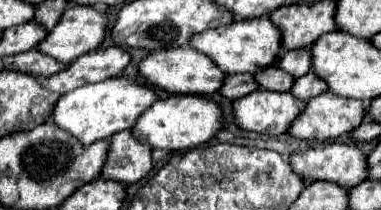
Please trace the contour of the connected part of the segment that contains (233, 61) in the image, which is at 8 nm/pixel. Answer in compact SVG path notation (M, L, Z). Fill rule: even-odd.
M260 16L252 20L234 20L226 26L204 30L202 34L194 34L188 44L206 54L224 74L236 74L236 72L254 74L254 70L270 66L276 60L280 52L280 34L266 16Z

